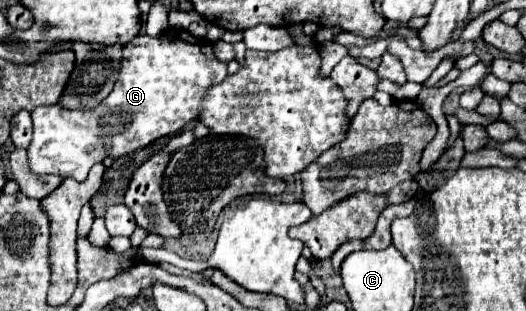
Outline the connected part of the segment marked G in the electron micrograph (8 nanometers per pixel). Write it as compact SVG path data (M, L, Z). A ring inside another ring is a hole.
M183 29L183 37L191 37L191 41L169 33L161 37L137 35L123 47L123 61L113 91L95 109L71 111L61 105L37 107L31 113L33 141L27 149L31 171L85 181L89 169L105 157L111 155L119 159L195 121L207 89L227 77L227 63L215 57L213 43L209 45L195 39L187 29Z

